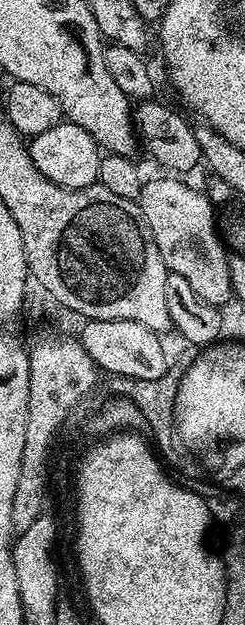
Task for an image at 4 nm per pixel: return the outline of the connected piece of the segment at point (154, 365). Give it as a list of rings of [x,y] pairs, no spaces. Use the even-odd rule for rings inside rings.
[[[88,320],[84,325],[87,326],[81,334],[83,350],[104,374],[158,382],[164,380],[163,376],[167,373],[167,353],[163,350],[164,338],[160,334],[136,321]]]

